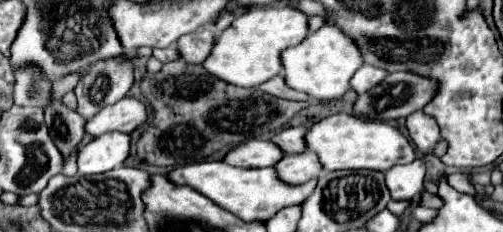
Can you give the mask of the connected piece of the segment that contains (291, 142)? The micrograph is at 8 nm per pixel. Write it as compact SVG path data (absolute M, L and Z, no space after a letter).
M285 128L281 132L277 132L271 142L277 144L285 154L299 154L305 150L305 144L303 144L303 132L305 128Z

